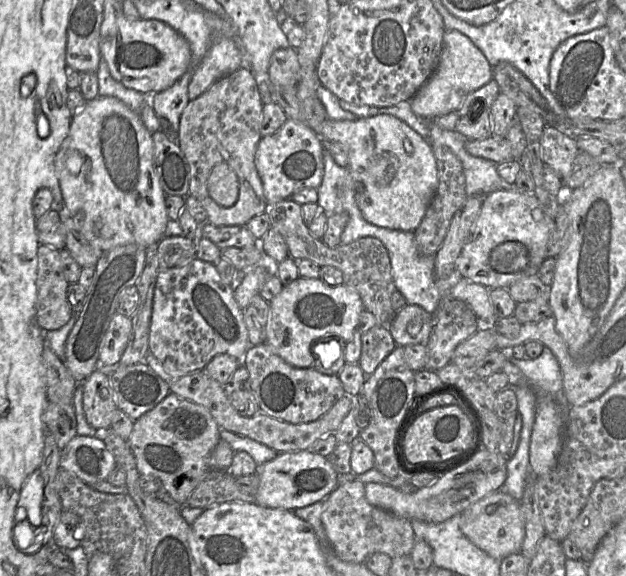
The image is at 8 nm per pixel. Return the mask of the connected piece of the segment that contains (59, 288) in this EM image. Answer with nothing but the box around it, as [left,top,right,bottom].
[36,244,74,331]

